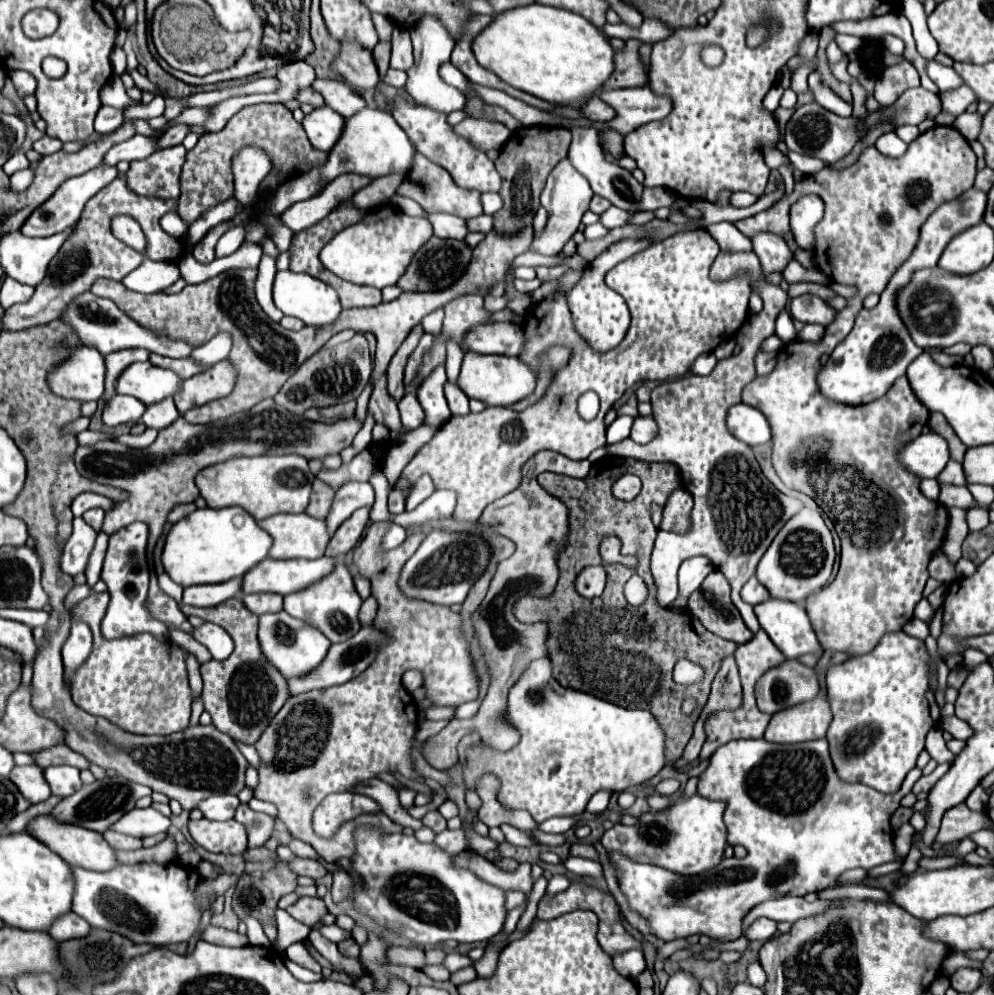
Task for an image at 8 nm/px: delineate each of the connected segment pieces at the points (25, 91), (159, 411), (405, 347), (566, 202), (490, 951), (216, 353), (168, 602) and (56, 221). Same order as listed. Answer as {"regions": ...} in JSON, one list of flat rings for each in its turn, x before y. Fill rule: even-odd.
{"regions":[[[24,70,10,72,10,80,14,82,14,88,16,88,20,100,24,100,26,96,30,96,30,94,36,92,36,80,34,80,34,76,28,74,28,72,24,72]],[[162,400,160,404,152,404,152,406,146,408,142,422,148,428,154,428,154,430,160,432,160,430,168,428,170,424,174,424,178,418,180,418,180,412,176,410,174,400]],[[416,326,390,360,386,380,388,380,388,394,394,398,394,402,400,402,404,396,404,364,406,364,410,352,416,348,422,334,424,334,424,330,420,326]],[[568,158,562,160,548,176,546,188,542,192,542,206,548,210,548,222,546,222,546,228,534,236,530,250,538,252,542,256,556,256,564,248,564,244,572,238,572,234,578,230,582,214,588,210,592,194,594,192,588,184,588,180,584,180,584,176,580,176,580,172,576,172,576,168,572,168]],[[486,946,484,956,478,962,474,962,474,970,478,972,478,976,482,976,482,978,492,976,492,972,496,970,500,950,502,950,502,946]],[[220,332,208,343,196,348,190,355,202,366,211,367,226,359,232,347,232,337,227,332]],[[156,572,150,574,150,602,148,602,148,608,152,608,152,614,158,616,160,622,176,626,184,632,192,632,192,626,190,626,188,618,180,612,180,606,176,604,176,600,160,590,158,580,156,580]],[[100,164,100,166,88,170,88,172,82,174,82,176,74,176,74,178,66,180,66,182,52,194,52,198,46,200,46,202,40,206,40,210,32,212,32,216,24,222,24,226,22,226,20,232,22,232,24,236,52,236,52,234,56,234,56,232,62,232,64,228,68,228,68,226,72,226,74,222,78,222,78,218,80,218,80,214,82,214,86,202,88,202,94,194,98,194,104,186,108,186,116,176,118,176,118,170,116,170,114,166]]]}

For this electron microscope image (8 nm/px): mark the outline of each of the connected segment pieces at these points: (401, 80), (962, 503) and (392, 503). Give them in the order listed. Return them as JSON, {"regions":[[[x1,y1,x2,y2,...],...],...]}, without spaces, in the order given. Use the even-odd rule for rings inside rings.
{"regions":[[[388,70,386,76,384,76,384,84,388,86,396,86,396,88,402,88,406,84,406,72,400,72,400,70]],[[940,486,940,504,944,504,946,508,950,506,958,506,958,508,976,508,976,500,974,496,968,492,966,486]],[[400,479,397,486,393,488,388,496,388,508,392,514,400,514,405,511,406,497,405,489,407,487,407,481],[399,488,399,489,397,489]]]}

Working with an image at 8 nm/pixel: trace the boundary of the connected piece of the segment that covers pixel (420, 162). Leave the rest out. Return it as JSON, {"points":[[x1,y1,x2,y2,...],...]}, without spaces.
{"points":[[422,154,416,156,416,164,414,164,412,172,400,184,398,194,416,200,426,212,448,212,448,214,456,214,456,216,460,216,464,220,470,220,470,218,476,218,476,216,484,214,478,190,466,190,466,188,456,186,452,176,444,168,440,168,434,162,430,162]]}

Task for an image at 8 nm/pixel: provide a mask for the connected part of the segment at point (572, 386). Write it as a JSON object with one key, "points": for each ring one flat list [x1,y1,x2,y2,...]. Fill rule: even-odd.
{"points":[[700,228,674,234,614,266,606,274,606,284,624,296,632,314,632,324,624,340,608,352,592,350,576,332,574,324,570,324,566,292,580,280,580,272,568,270,562,276,562,288,534,306,524,322,526,346,520,360,528,362,534,372,538,372,538,358,548,346,566,344,574,352,570,362,548,386,546,396,522,412,510,412,508,408,496,406,466,418,452,416,404,468,402,474,408,478,410,486,422,474,430,474,436,488,452,488,458,492,456,518,478,520,490,502,520,486,522,466,536,452,554,450,566,458,582,460,596,448,606,446,604,416,628,388,642,380,684,376,694,358,714,352,714,348,722,340,734,336,740,324,748,318,748,298,752,292,748,280,734,278,728,282,712,282,708,278,708,270,718,252,718,242],[588,390,594,390,600,396,600,412,590,422,580,418,576,410,578,398],[510,414,514,414,512,420]]}

